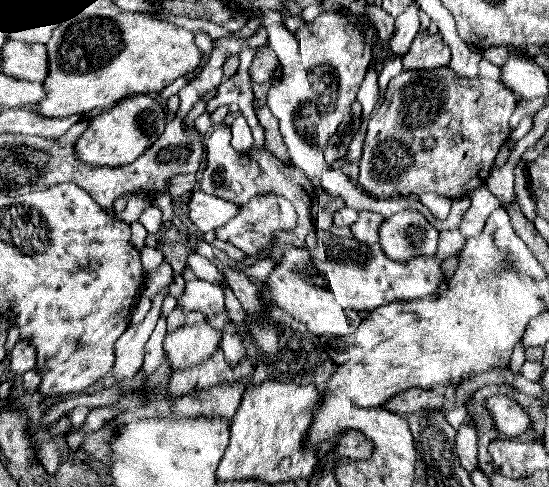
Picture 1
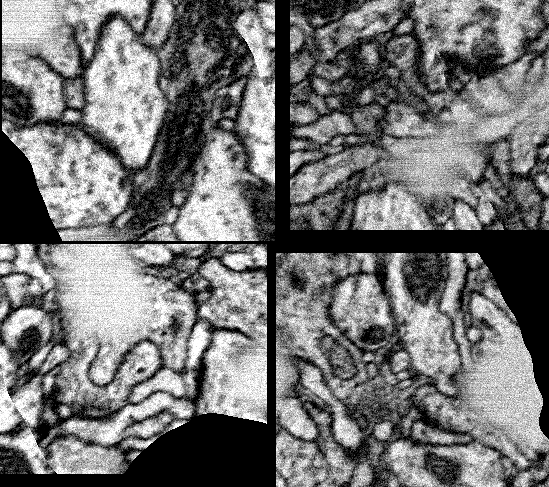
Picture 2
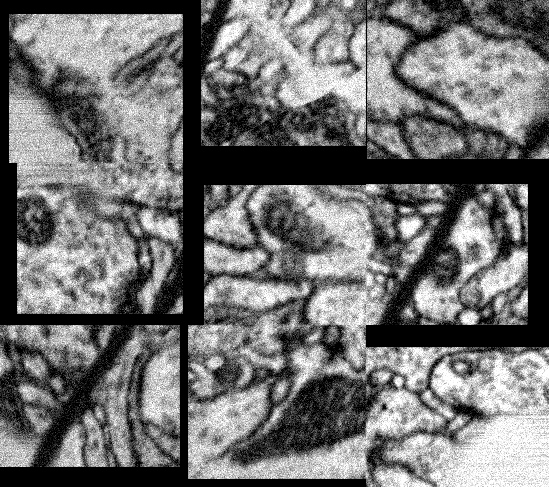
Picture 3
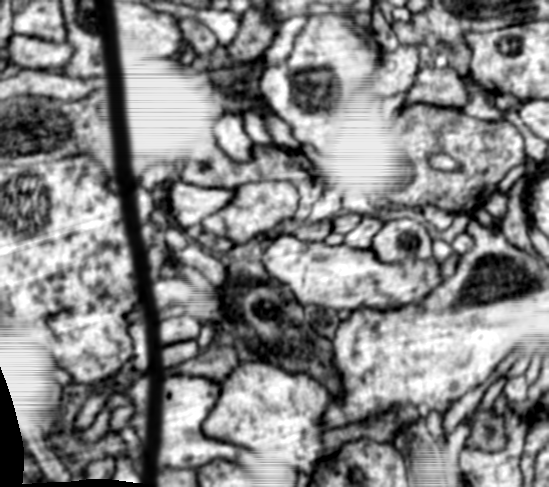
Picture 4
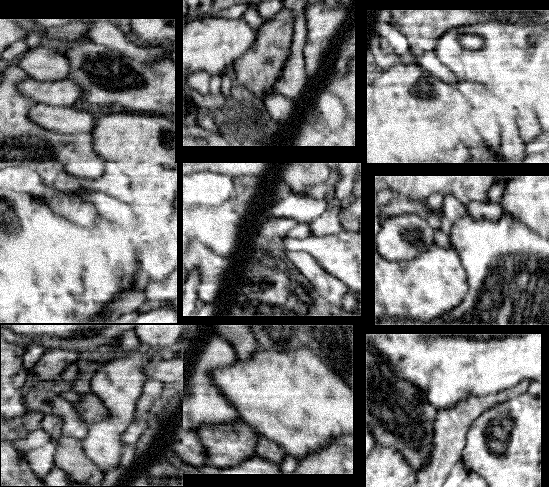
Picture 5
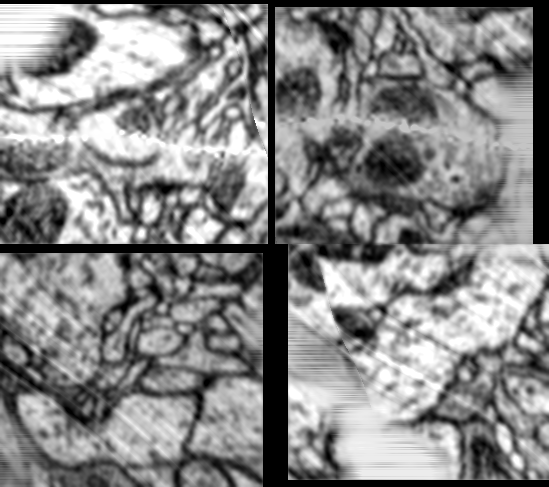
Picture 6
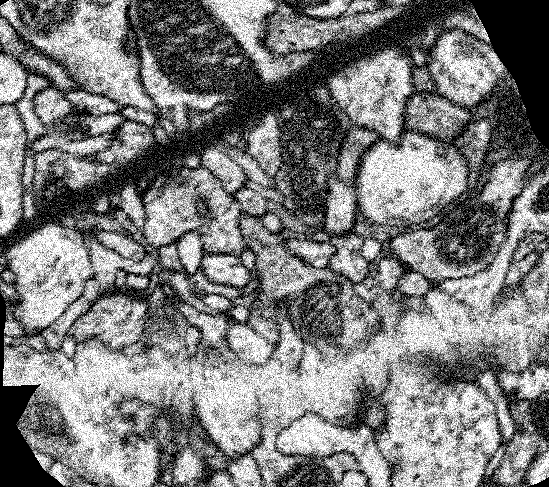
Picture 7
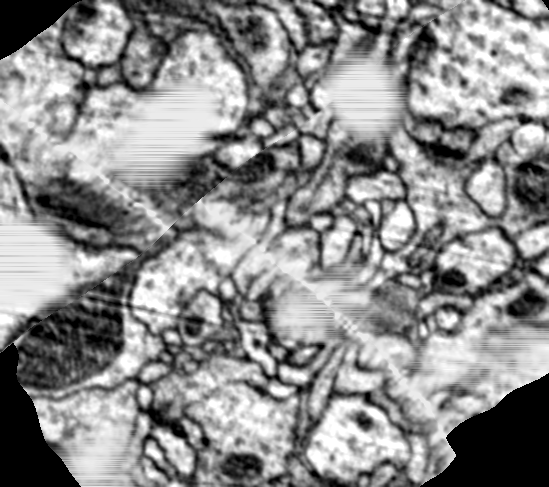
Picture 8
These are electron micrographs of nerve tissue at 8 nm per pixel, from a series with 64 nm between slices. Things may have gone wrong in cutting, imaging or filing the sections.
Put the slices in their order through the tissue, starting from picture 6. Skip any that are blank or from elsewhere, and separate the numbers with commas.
6, 1, 4, 3, 2, 5, 8, 7

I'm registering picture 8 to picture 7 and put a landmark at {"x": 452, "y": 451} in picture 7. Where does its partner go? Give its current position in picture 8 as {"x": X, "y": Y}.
{"x": 493, "y": 44}

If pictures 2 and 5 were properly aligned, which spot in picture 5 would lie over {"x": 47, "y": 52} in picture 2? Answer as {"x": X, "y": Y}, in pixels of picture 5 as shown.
{"x": 217, "y": 459}

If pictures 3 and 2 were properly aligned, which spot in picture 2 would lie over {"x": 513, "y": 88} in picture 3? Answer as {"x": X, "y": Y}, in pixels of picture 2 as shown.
{"x": 123, "y": 108}

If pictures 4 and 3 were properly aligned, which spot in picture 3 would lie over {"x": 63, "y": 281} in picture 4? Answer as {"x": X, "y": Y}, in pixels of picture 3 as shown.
{"x": 70, "y": 290}

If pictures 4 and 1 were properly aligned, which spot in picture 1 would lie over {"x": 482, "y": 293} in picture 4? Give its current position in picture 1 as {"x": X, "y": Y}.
{"x": 490, "y": 277}

